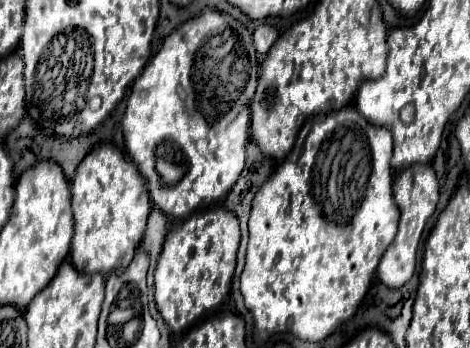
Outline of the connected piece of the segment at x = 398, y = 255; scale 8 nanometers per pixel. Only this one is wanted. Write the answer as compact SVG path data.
M414 165L406 171L400 171L394 179L394 199L400 209L398 233L378 263L378 277L390 289L402 287L414 275L418 241L428 217L434 213L434 207L438 203L438 179L432 165Z

